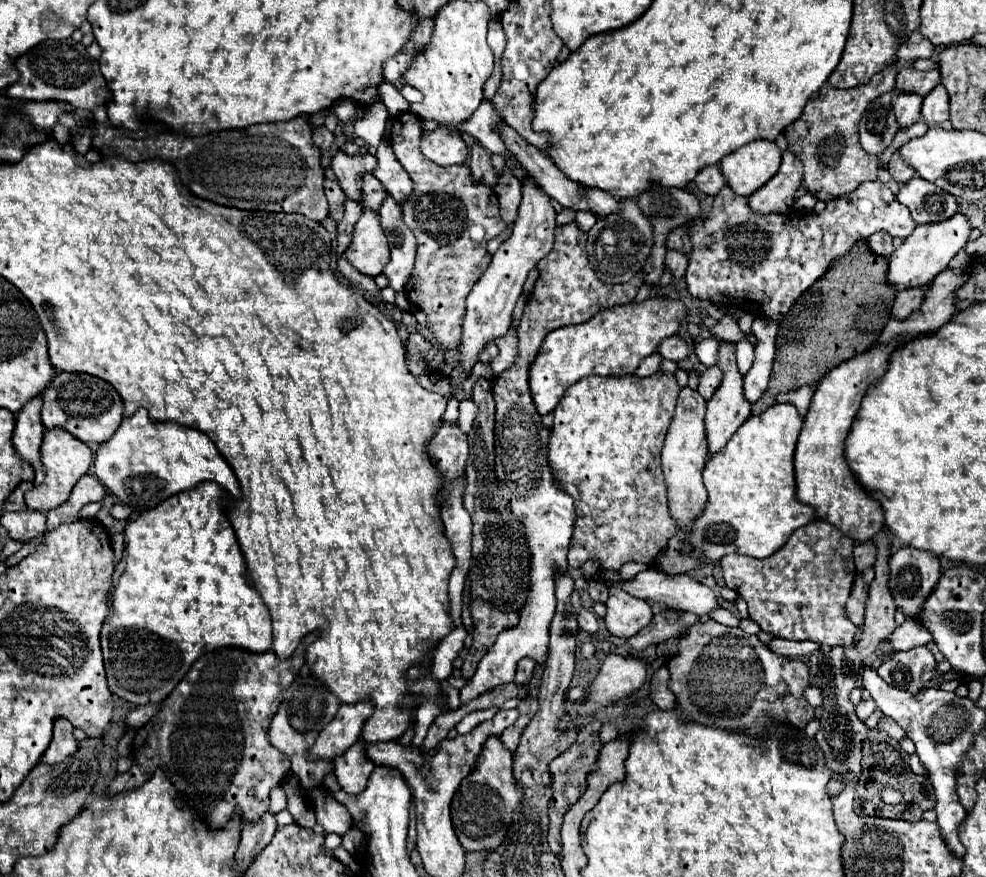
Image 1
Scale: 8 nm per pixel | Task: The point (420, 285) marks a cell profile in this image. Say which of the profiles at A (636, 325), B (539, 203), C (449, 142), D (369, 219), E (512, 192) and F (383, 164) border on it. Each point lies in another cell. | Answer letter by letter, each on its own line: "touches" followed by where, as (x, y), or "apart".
A: apart
B: touches (466, 298)
C: touches (434, 161)
D: apart
E: touches (499, 207)
F: touches (402, 167)

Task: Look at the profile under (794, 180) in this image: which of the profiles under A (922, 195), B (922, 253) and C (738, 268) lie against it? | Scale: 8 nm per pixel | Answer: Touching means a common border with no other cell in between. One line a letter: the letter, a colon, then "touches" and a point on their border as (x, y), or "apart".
A: apart
B: apart
C: touches (763, 213)

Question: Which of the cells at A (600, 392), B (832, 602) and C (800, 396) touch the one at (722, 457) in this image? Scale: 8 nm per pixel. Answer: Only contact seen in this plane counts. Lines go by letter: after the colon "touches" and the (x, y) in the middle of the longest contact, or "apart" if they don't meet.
A: touches (671, 537)
B: touches (771, 553)
C: touches (792, 405)

